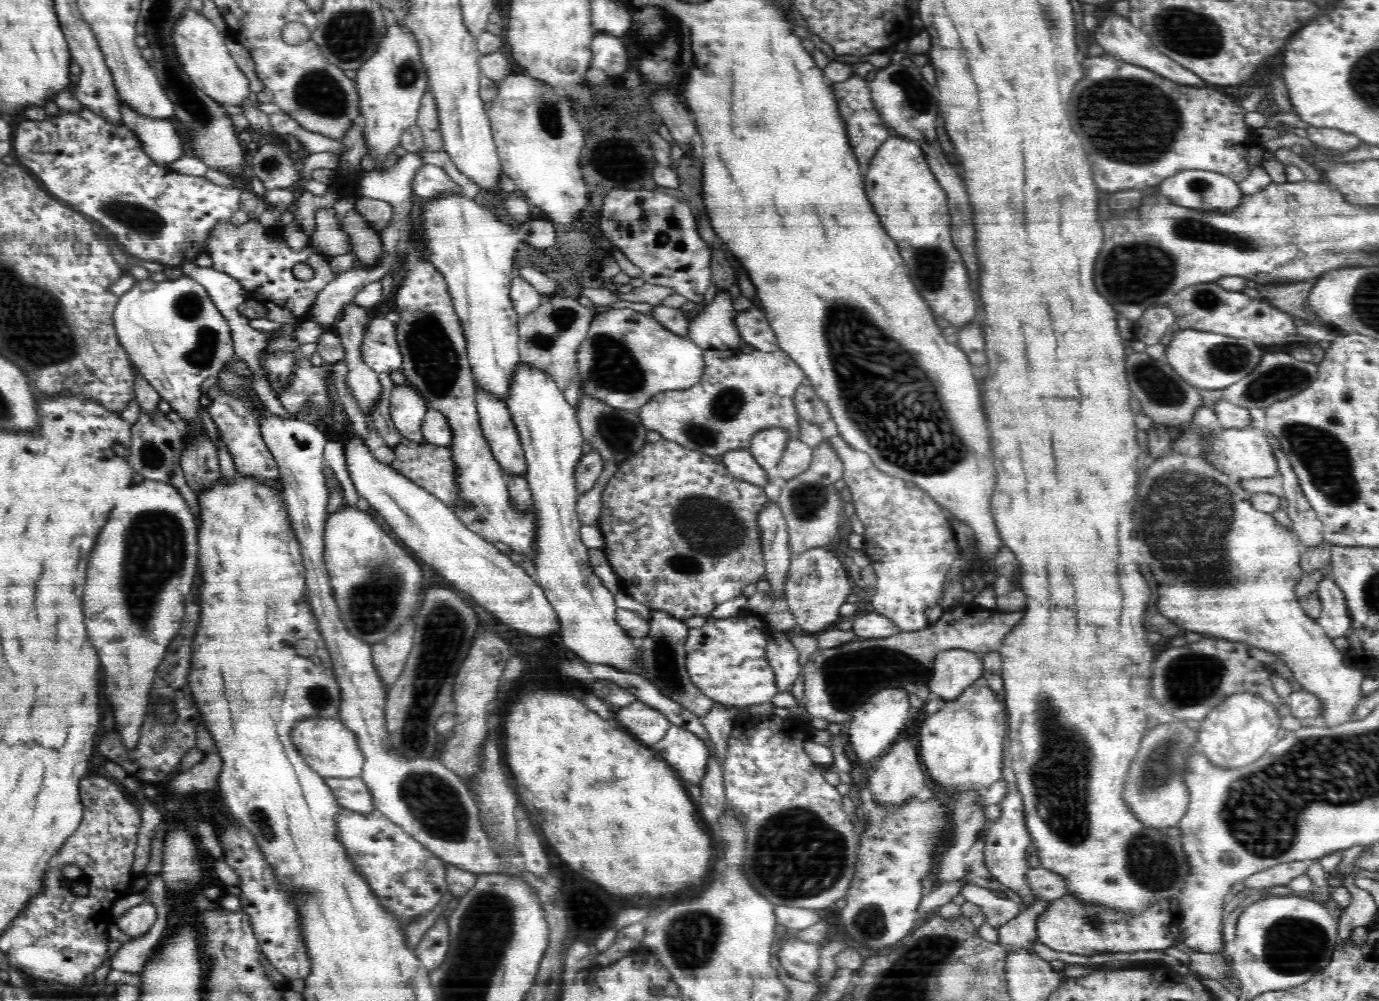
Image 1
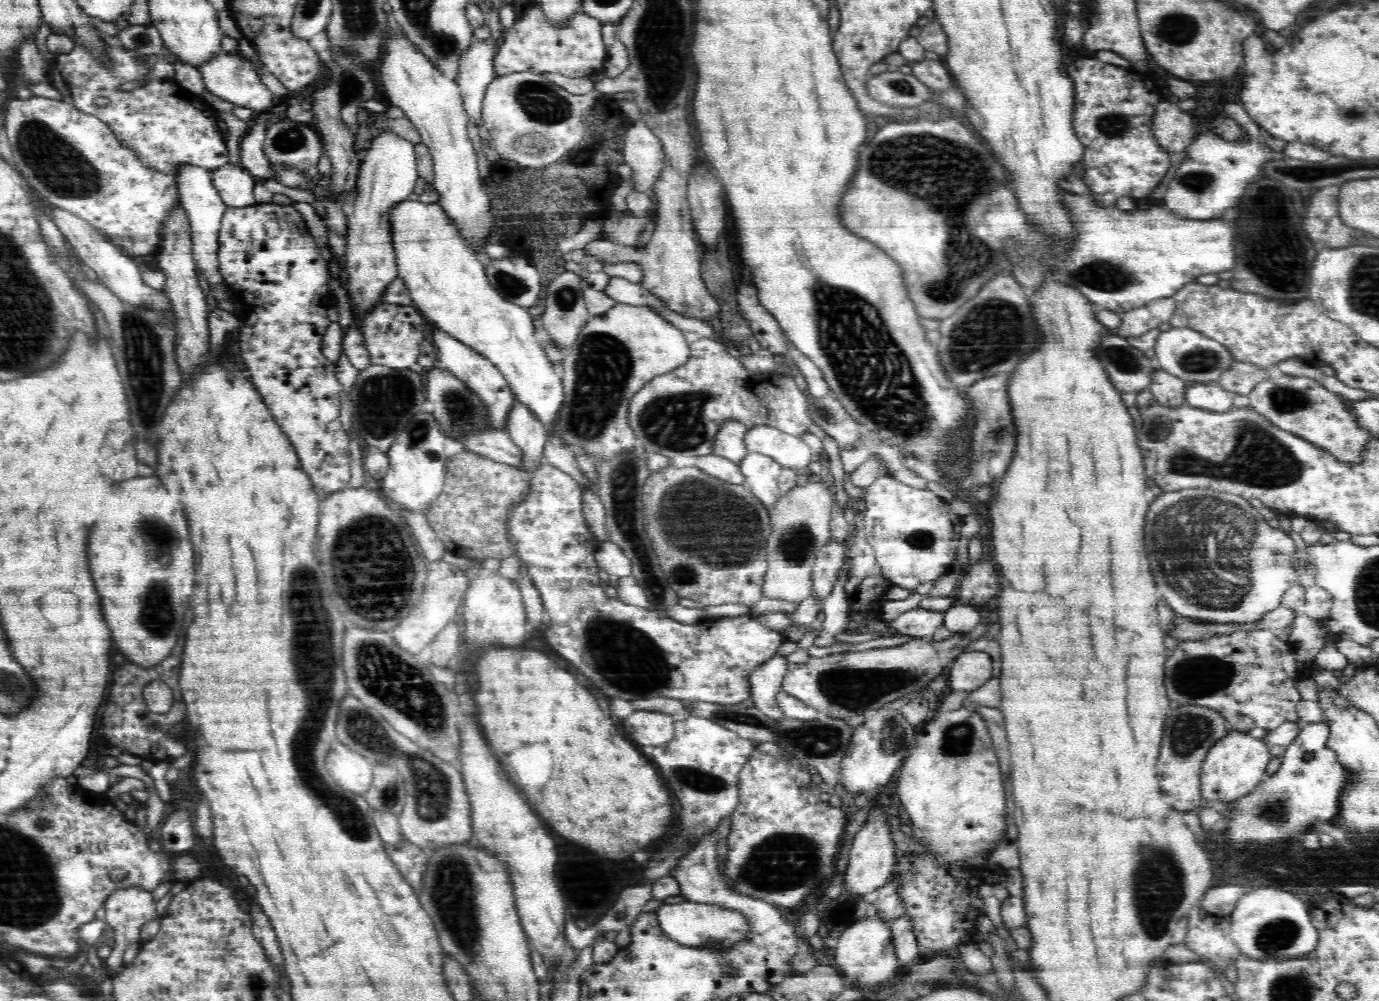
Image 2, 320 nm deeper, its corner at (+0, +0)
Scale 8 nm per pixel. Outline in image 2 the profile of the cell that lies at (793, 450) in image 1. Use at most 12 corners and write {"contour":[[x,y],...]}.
{"contour":[[748,428],[749,452],[805,472],[815,459],[801,438],[768,428]]}

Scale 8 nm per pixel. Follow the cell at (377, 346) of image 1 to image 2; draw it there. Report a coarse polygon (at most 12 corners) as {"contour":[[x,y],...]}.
{"contour":[[381,303],[360,326],[370,365],[410,369],[424,318]]}

